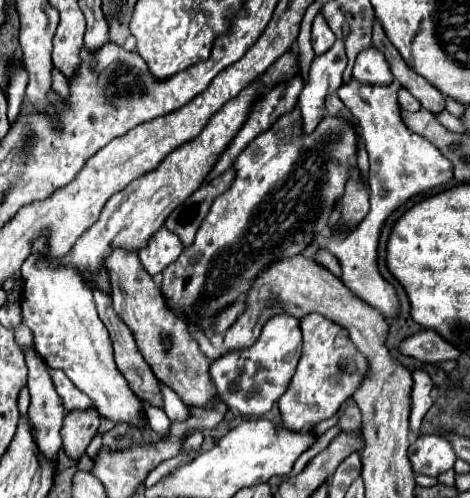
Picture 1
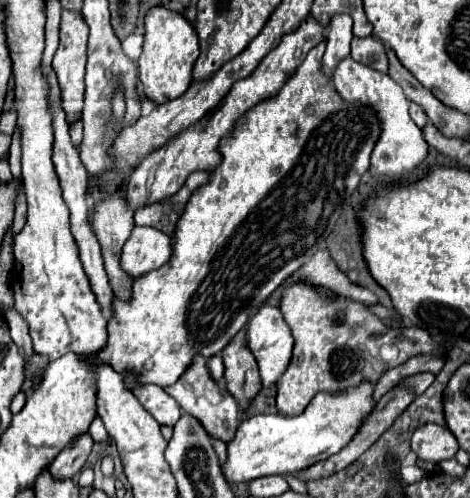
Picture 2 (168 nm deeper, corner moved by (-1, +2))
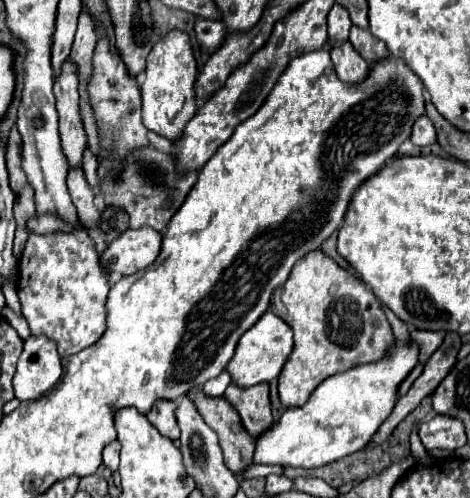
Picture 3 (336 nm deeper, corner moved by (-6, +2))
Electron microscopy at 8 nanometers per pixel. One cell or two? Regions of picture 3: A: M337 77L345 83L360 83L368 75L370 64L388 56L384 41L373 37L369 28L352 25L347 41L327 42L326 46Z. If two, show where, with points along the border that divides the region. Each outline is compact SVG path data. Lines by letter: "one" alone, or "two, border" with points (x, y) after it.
A: two, border (347, 39), (357, 52), (369, 64)

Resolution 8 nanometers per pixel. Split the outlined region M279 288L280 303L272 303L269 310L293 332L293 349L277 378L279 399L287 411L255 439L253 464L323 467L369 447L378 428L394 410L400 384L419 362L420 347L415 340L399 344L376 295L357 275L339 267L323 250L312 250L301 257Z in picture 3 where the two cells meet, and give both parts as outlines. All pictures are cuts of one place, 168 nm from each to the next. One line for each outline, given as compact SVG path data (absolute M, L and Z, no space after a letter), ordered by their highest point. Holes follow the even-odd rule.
M323 250L301 257L279 288L280 303L272 303L269 310L293 332L293 349L277 378L279 399L286 408L304 406L314 389L335 373L380 361L396 341L376 295Z
M409 340L407 344L399 344L395 341L388 348L384 357L380 358L380 361L358 365L358 367L352 367L348 371L342 371L342 373L335 373L327 377L323 383L318 385L317 389L314 389L304 406L287 408L280 420L275 421L268 428L268 431L255 439L256 450L253 464L313 469L349 457L349 455L369 447L370 440L374 438L378 428L392 414L399 399L400 384L406 380L412 369L416 367L417 362L419 362L419 353L420 347L415 340Z

